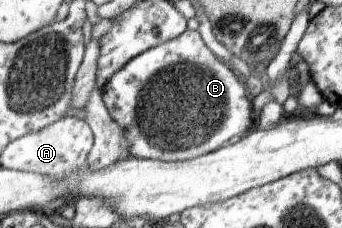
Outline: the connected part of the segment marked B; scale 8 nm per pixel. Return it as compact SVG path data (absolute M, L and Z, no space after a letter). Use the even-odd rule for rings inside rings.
M187 28L182 35L136 56L99 91L111 118L125 132L129 155L141 159L187 161L227 145L233 136L244 137L255 128L251 96L224 61L211 52L198 30Z

